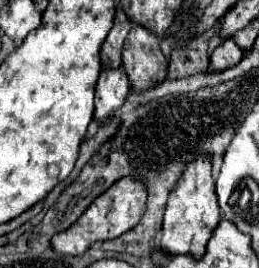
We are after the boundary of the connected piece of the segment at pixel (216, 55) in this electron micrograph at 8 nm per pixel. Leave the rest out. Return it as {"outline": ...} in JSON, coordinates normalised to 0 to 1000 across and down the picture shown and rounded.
{"outline":[[[876,142],[861,164],[846,164],[815,209],[815,254],[822,261],[869,261],[907,246],[915,231],[931,231],[938,216],[938,187],[892,149]]]}

